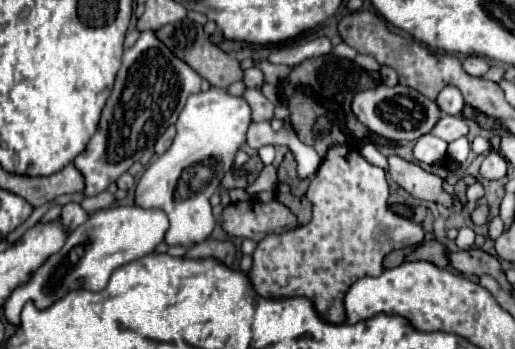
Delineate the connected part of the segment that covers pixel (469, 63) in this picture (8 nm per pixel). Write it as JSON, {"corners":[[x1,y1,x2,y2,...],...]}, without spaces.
{"corners":[[469,56,469,58,465,58,463,68,471,76,483,76,489,70,489,62,485,58,481,58,481,56]]}

